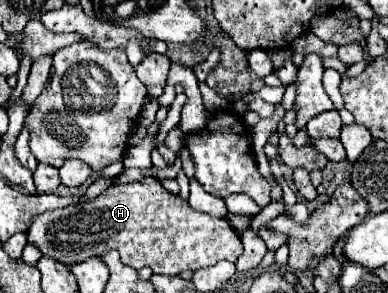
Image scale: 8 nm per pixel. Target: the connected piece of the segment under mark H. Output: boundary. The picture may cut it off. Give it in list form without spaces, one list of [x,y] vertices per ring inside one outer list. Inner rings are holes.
[[[155,177],[109,187],[93,201],[33,217],[27,229],[27,243],[35,245],[41,255],[67,267],[99,257],[103,251],[117,249],[121,261],[129,267],[151,267],[153,273],[165,275],[179,275],[185,269],[197,271],[223,259],[237,261],[243,253],[241,237],[225,217],[191,209],[185,199],[171,195]]]

